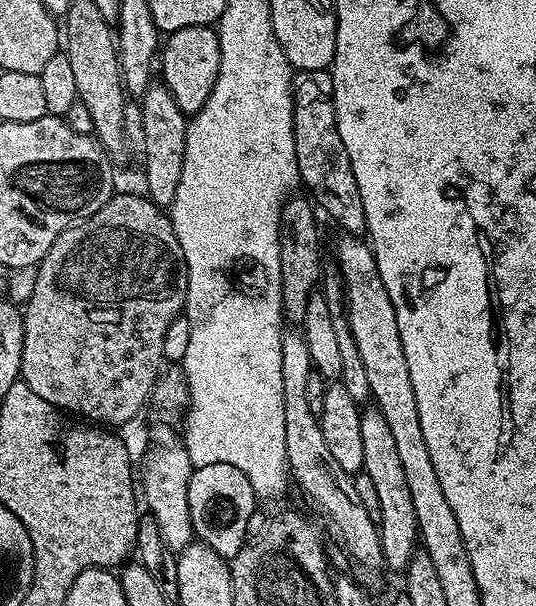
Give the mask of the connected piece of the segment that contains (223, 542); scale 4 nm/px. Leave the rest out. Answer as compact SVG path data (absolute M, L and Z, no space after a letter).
M205 464L192 469L189 480L189 516L193 520L195 538L213 552L228 560L248 541L246 528L249 516L257 508L257 495L249 476L233 468L233 464Z

